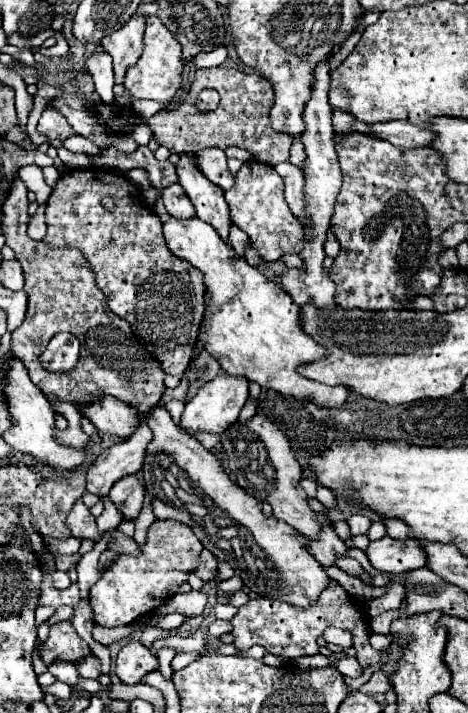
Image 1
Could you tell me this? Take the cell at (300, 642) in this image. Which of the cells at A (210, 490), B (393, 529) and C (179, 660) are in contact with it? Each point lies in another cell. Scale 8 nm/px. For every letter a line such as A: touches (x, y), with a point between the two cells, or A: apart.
A: touches (292, 603)
B: apart
C: apart

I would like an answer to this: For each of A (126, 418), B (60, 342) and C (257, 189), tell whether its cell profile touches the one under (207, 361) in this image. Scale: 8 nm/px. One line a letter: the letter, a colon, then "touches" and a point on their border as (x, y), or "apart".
A: apart
B: apart
C: apart

